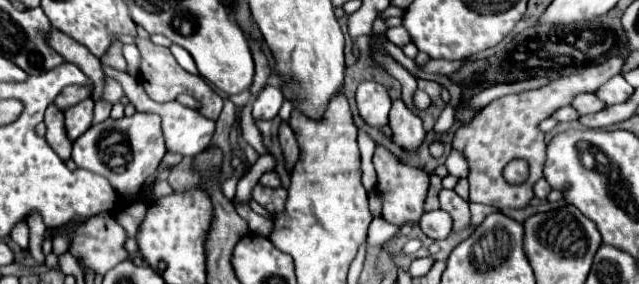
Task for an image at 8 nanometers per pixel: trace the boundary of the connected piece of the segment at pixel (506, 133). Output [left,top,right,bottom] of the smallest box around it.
[453,57,623,209]

